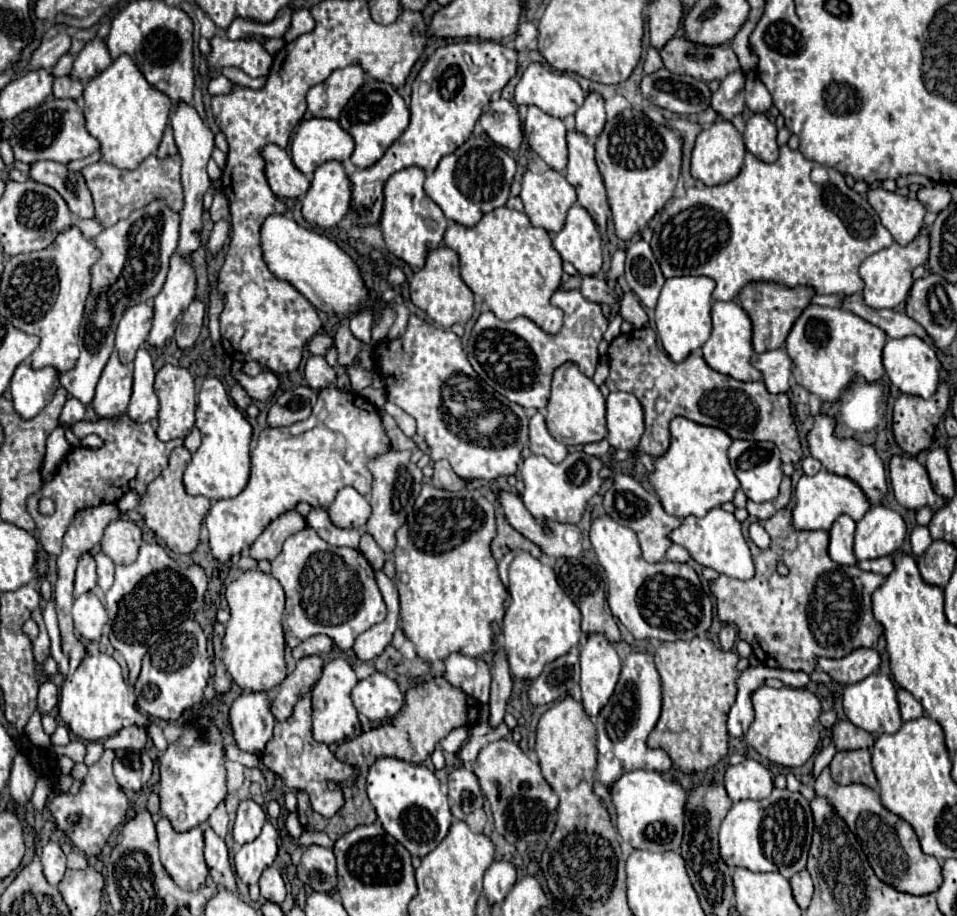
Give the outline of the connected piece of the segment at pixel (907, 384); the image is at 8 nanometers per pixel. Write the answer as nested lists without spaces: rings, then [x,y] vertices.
[[[903,337],[903,339],[887,339],[883,347],[883,367],[889,375],[891,383],[899,387],[903,393],[919,395],[929,399],[937,391],[939,383],[939,361],[935,361],[935,351],[919,337]]]

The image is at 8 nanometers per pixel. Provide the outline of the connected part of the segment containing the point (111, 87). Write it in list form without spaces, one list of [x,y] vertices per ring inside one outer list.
[[[119,57],[103,73],[85,83],[85,127],[101,143],[101,161],[119,169],[137,169],[143,159],[157,151],[167,127],[171,101],[163,93],[155,93],[131,57]]]

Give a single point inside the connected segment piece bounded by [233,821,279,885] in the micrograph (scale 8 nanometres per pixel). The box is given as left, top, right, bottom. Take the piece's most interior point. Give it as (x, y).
(250, 860)

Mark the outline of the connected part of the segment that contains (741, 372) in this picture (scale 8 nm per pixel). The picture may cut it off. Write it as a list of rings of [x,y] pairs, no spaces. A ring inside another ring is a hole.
[[[715,301],[711,317],[713,317],[713,333],[709,341],[703,345],[703,359],[707,361],[707,365],[737,381],[759,381],[761,373],[751,365],[753,327],[747,311],[737,301]]]

